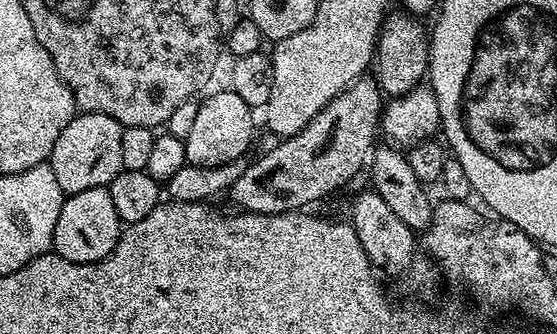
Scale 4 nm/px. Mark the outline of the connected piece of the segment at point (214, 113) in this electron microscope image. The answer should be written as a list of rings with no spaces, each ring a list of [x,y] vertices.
[[[232,91],[213,93],[206,101],[202,100],[195,124],[183,139],[186,162],[199,167],[220,167],[245,157],[253,145],[253,113],[250,105],[243,103]]]

